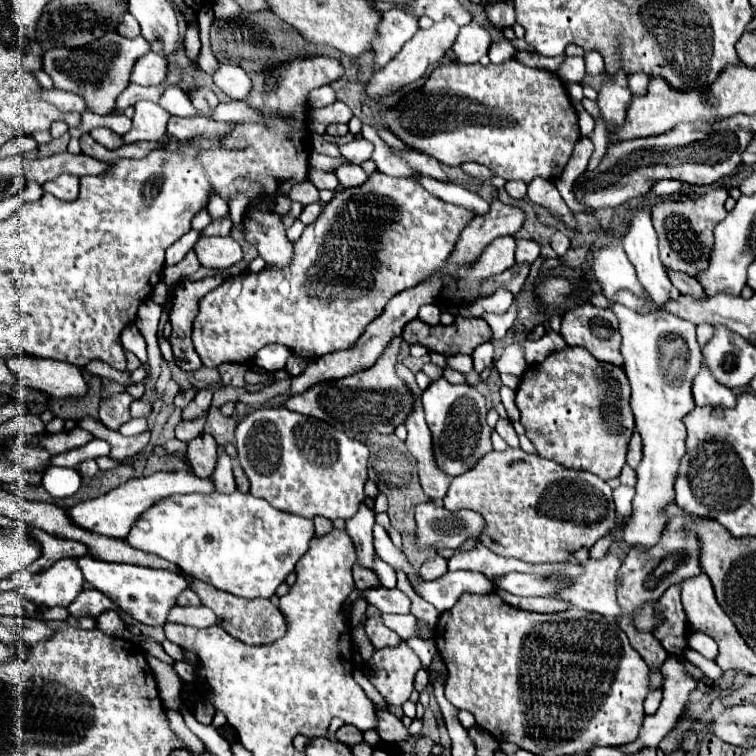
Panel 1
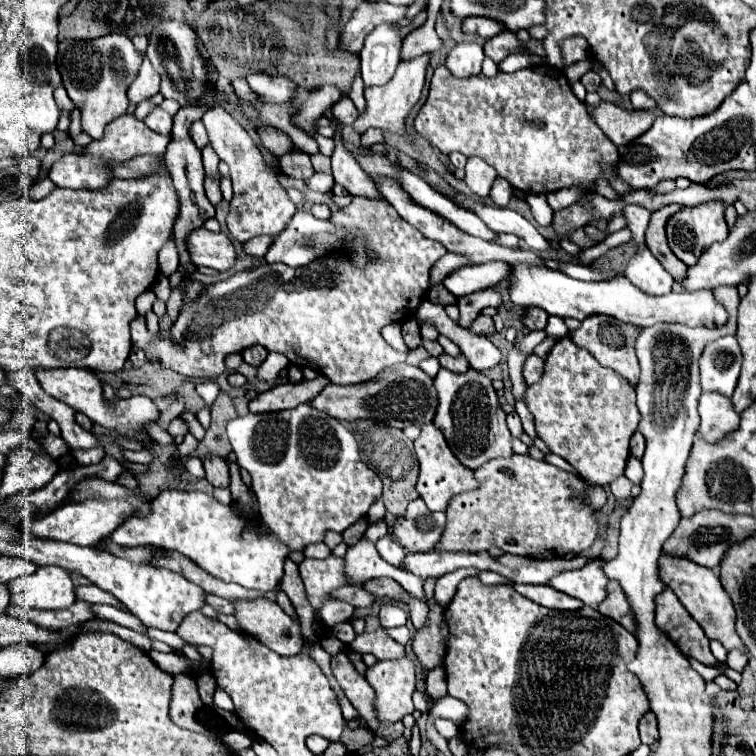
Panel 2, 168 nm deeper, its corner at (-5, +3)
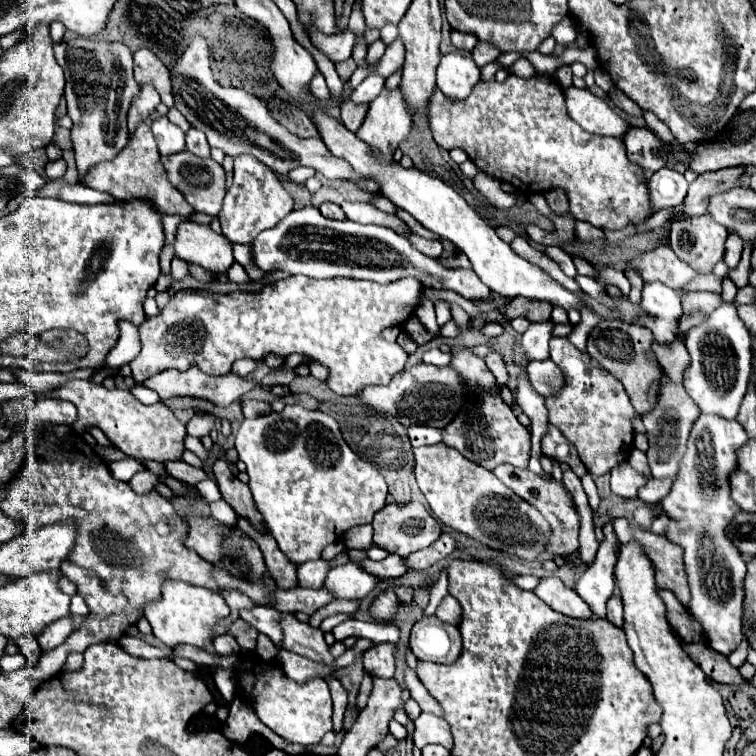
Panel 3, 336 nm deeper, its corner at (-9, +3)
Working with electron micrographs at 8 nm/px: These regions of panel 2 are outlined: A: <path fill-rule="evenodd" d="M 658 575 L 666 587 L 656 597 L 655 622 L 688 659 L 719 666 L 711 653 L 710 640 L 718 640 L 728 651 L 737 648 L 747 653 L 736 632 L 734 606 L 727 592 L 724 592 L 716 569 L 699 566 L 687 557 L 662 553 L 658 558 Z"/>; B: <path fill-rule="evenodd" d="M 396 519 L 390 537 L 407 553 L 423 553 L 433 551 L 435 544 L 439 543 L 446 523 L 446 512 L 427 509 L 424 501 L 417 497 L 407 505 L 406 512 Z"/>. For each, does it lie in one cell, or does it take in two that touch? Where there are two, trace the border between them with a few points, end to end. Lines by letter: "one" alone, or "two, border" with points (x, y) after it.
A: two, border (666, 587), (676, 596), (687, 613), (710, 639)
B: one

